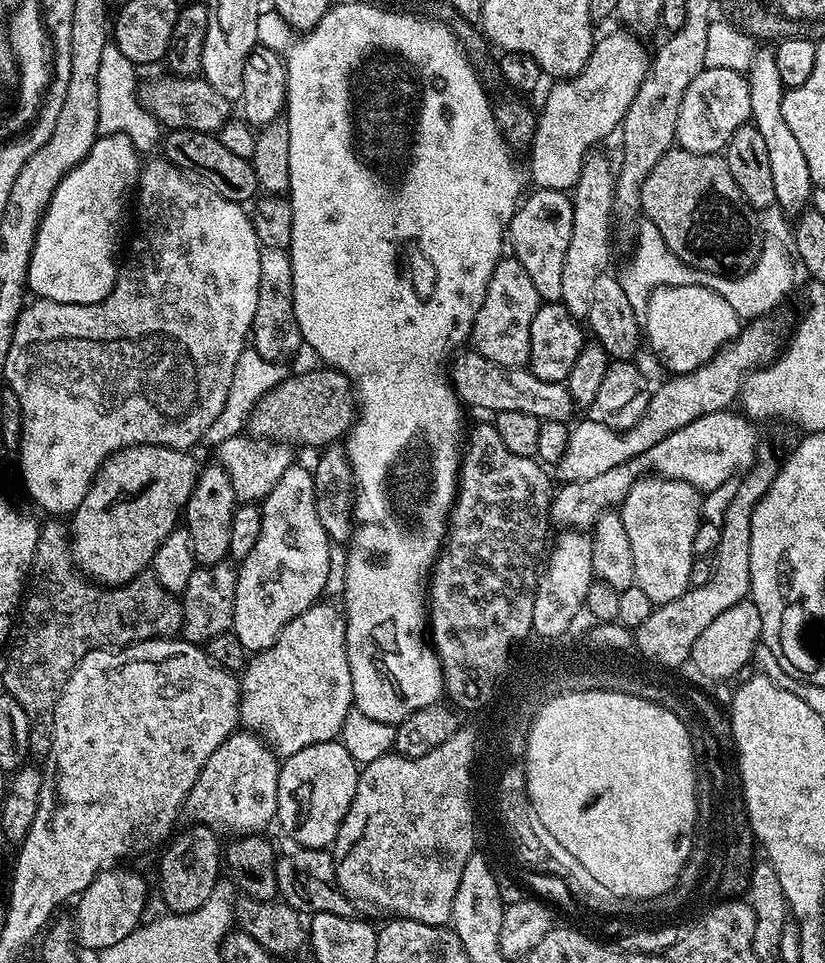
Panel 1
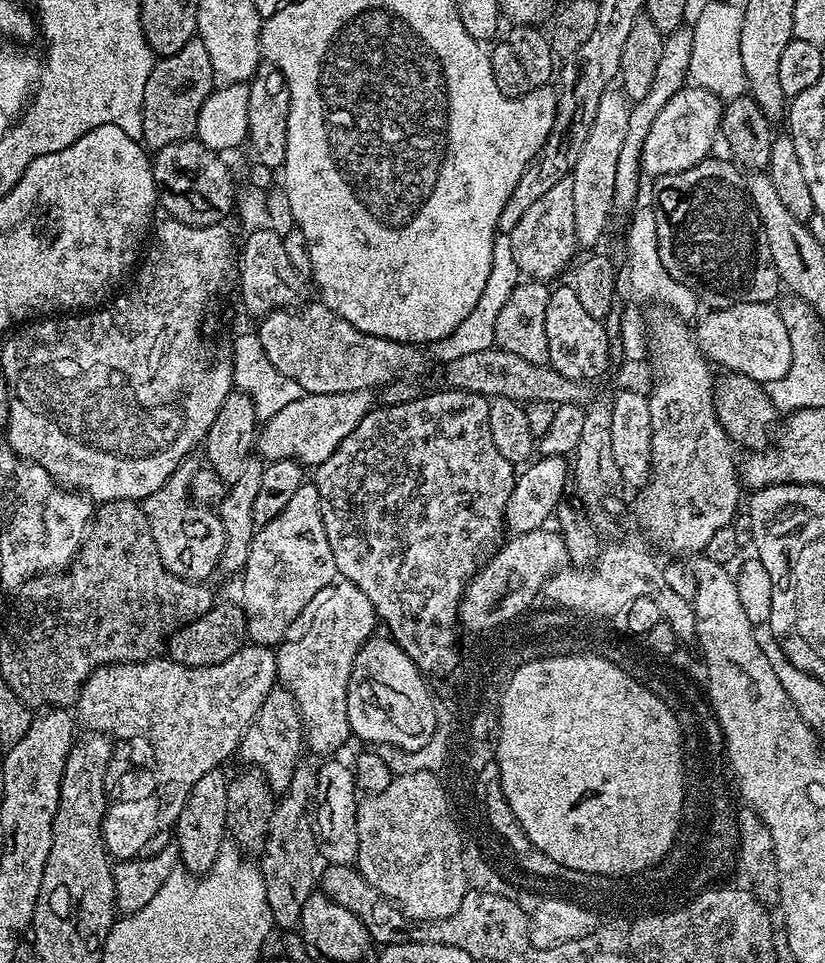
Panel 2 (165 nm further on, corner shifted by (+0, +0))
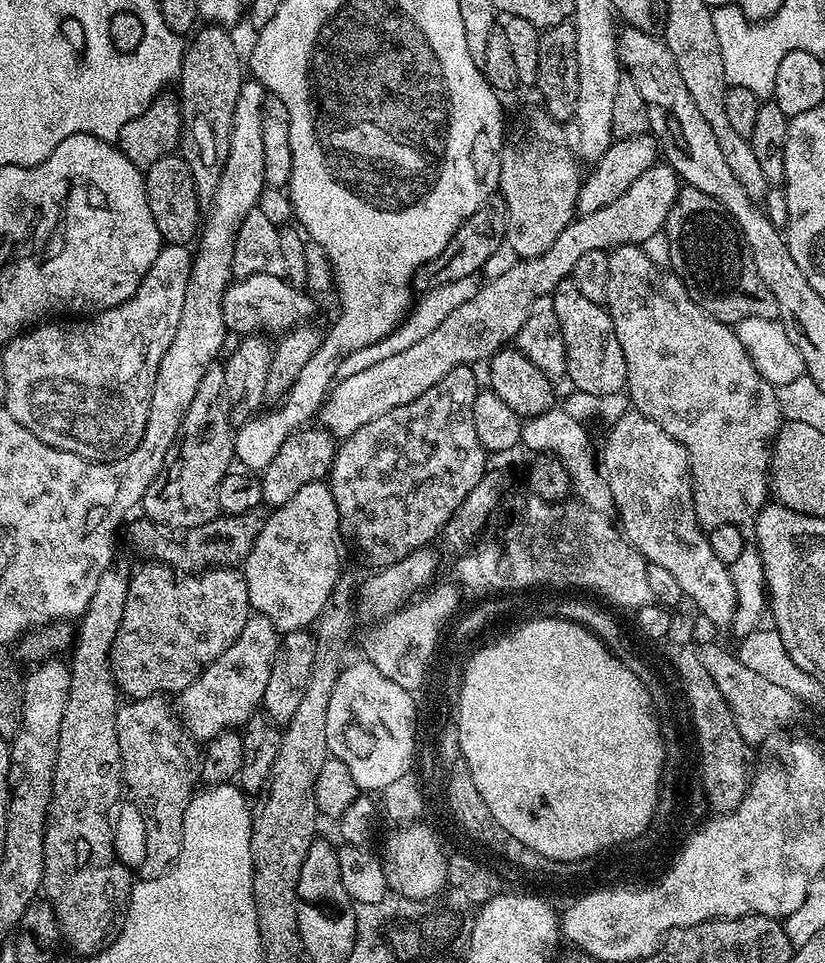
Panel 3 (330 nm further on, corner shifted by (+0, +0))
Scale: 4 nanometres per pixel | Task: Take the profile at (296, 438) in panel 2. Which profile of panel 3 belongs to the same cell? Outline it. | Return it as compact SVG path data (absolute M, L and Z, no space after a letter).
M655 163L637 181L634 181L624 194L615 198L614 202L610 202L609 205L594 211L594 213L586 213L573 219L572 223L566 226L566 230L562 230L562 234L558 236L554 246L550 246L550 250L537 256L517 259L515 261L517 264L510 265L501 276L494 277L486 286L485 284L480 286L474 298L463 303L462 306L458 306L445 321L433 328L426 338L415 342L414 346L410 346L409 349L394 354L393 357L375 363L374 366L362 370L361 373L347 373L343 377L345 380L342 382L340 380L331 389L327 399L321 405L318 413L319 427L333 437L350 438L359 428L366 426L366 422L374 422L374 418L378 418L398 406L406 406L406 402L414 402L414 398L426 394L426 390L430 390L430 386L442 382L442 378L446 378L446 374L450 374L450 370L463 364L475 365L477 363L475 360L481 360L481 362L491 360L495 352L500 351L509 342L515 341L518 330L522 330L522 322L526 322L526 314L530 314L530 306L534 306L534 298L549 295L563 280L569 279L574 266L578 266L578 258L582 258L582 254L590 254L590 250L602 252L619 248L621 244L644 246L647 245L646 242L651 236L657 235L659 237L681 187L682 181L671 163Z

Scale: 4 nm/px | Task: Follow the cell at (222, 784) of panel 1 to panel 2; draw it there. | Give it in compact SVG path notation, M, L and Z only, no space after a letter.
M277 686L262 698L262 706L258 706L258 714L248 723L244 737L240 740L238 756L241 756L248 766L255 766L268 775L268 785L273 793L282 794L290 786L290 778L294 776L294 770L301 763L300 747L306 744L304 734L304 721L300 718L300 711L296 709L294 694Z

